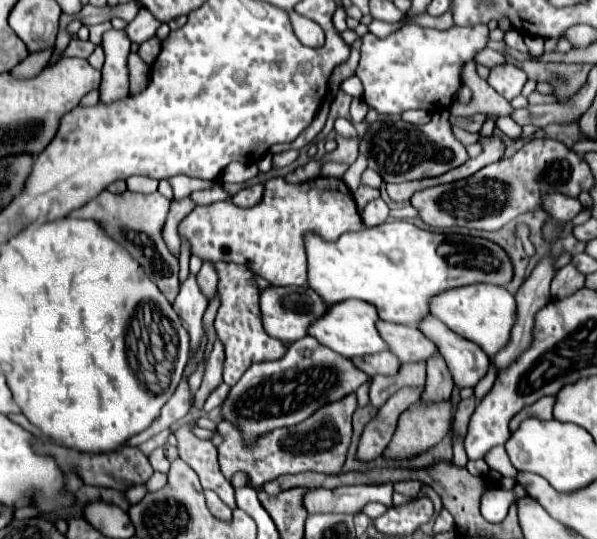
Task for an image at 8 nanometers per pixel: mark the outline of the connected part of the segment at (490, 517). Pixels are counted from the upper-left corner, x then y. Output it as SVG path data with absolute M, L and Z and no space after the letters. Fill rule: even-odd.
M514 485L514 491L506 491L506 489L488 489L484 495L482 495L482 517L490 523L500 523L504 521L504 517L508 515L508 507L510 503L514 503L518 497L524 497L526 491L522 485Z

